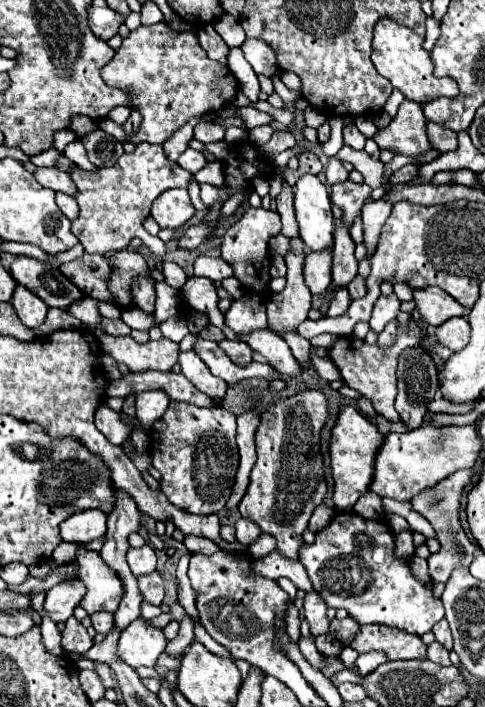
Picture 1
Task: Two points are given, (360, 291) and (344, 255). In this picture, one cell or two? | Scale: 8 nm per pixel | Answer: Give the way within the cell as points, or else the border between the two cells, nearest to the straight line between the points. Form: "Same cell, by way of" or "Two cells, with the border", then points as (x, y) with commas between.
Two cells, with the border (347, 287), (352, 282), (352, 279), (354, 279), (354, 277), (356, 277), (356, 275), (358, 274)

